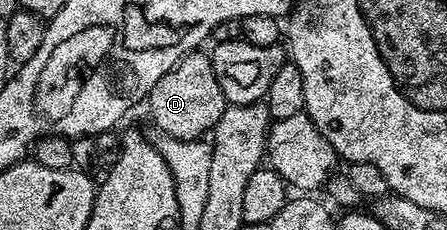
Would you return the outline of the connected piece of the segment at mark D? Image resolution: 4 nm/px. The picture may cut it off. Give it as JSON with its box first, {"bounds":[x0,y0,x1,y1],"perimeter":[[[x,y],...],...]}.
{"bounds":[149,52,229,142],"perimeter":[[[192,52],[183,57],[176,66],[152,88],[149,95],[151,118],[159,134],[173,136],[177,142],[194,142],[210,135],[221,112],[229,105],[217,84],[217,72],[213,72],[210,53]]]}

